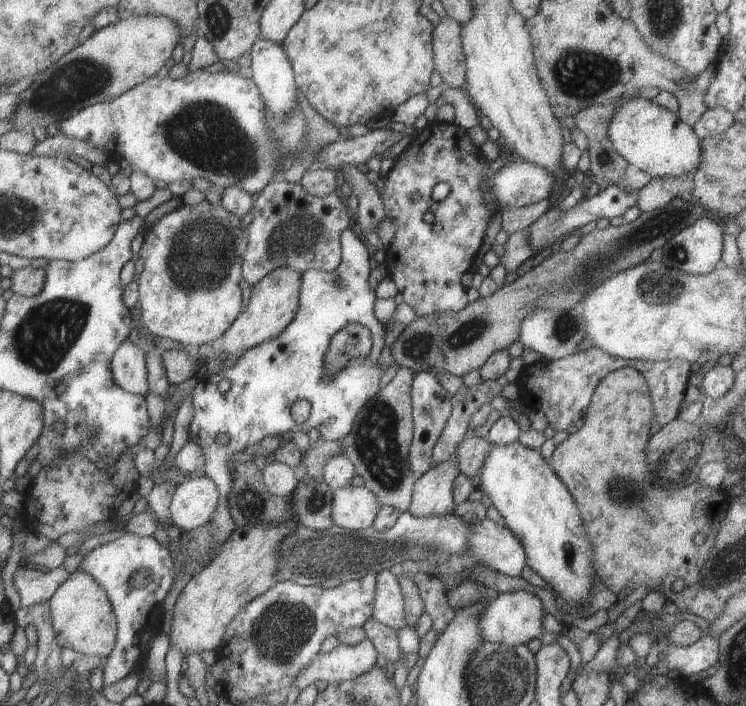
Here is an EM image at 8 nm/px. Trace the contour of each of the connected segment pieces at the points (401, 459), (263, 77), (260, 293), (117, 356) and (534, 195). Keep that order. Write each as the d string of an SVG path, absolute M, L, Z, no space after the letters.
M399 367L385 387L372 396L361 410L355 414L353 426L347 436L338 440L343 446L343 455L355 468L355 474L363 480L367 490L371 490L377 500L393 506L400 513L409 508L413 484L418 476L413 474L407 460L407 450L412 438L411 385L414 372Z
M259 37L252 44L248 54L250 67L247 73L252 77L267 110L277 120L289 118L289 114L293 112L293 106L298 102L297 87L295 86L293 69L287 56L285 56L285 52L283 52L283 48L281 48L281 44L275 44L271 40Z
M283 266L269 271L255 286L250 287L249 302L245 310L237 315L221 336L223 352L238 358L248 348L277 336L277 333L295 318L299 310L299 280L301 272Z
M123 340L111 354L109 366L111 376L119 388L141 396L148 393L145 353L141 345Z
M523 160L508 162L505 166L501 166L495 172L495 176L491 178L491 194L495 196L496 206L507 206L507 209L527 206L545 200L551 190L554 190L553 176L543 166L537 166L537 164Z

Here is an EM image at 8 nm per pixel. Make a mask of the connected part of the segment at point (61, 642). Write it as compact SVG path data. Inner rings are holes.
M76 569L57 586L47 604L55 642L60 649L73 649L81 654L101 657L103 660L113 650L116 616L105 590L89 574Z

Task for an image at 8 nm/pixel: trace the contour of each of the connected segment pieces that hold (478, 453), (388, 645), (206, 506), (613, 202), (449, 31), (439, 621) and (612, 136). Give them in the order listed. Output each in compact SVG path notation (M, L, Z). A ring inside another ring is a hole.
M468 433L457 446L452 456L455 456L457 462L457 470L463 476L475 480L479 474L479 468L483 466L492 444L483 437L474 437Z
M373 617L367 618L360 627L363 628L365 636L371 641L375 650L387 659L387 662L395 664L399 660L402 650L397 643L394 630Z
M186 478L173 492L169 504L169 518L181 532L203 526L214 514L219 492L211 478Z
M616 183L602 185L601 189L596 195L588 198L587 196L580 199L580 201L569 208L569 210L563 210L563 212L557 212L555 207L549 207L533 224L529 225L529 248L533 250L534 254L537 254L541 248L547 248L551 246L558 238L565 236L565 234L571 234L575 232L577 228L585 226L587 222L591 220L597 220L597 218L607 218L610 220L615 216L621 216L627 208L633 206L637 202L637 191L633 190L627 192L618 187Z
M449 16L439 18L432 30L432 54L442 82L451 88L464 89L466 66L458 24Z
M418 571L414 574L413 582L419 590L419 596L423 602L424 612L432 620L432 629L436 634L441 634L449 620L453 618L454 610L447 605L443 582L436 575Z
M643 96L623 99L623 104L609 120L607 140L615 154L621 155L628 164L633 164L641 172L647 172L652 178L685 178L701 162L701 142L692 128L677 113Z

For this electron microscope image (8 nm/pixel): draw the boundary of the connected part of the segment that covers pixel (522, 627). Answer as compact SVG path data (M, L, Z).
M516 590L514 592L499 593L494 600L481 610L477 616L477 628L483 642L497 642L509 646L527 644L533 638L539 638L544 632L543 617L547 614L537 596Z

